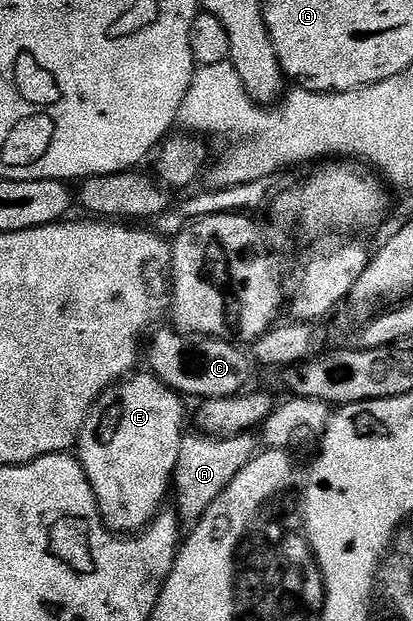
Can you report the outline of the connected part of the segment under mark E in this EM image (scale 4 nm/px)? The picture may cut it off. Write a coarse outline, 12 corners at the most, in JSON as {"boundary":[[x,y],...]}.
{"boundary":[[150,372],[108,388],[77,457],[119,536],[164,509],[184,399]]}

